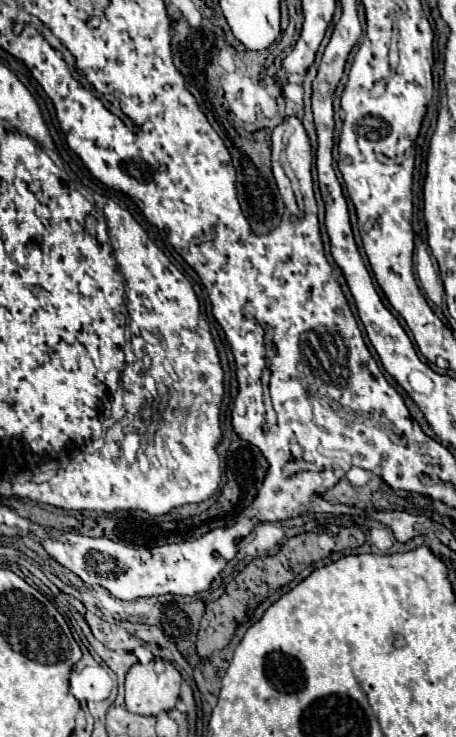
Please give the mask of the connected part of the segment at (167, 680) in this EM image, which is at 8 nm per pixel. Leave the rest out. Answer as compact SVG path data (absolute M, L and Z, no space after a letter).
M165 661L163 673L155 673L141 663L133 665L125 677L127 711L137 715L159 715L175 709L181 681L181 673L169 661Z

